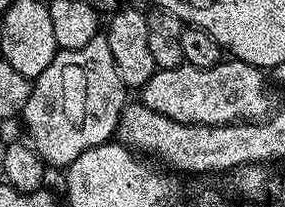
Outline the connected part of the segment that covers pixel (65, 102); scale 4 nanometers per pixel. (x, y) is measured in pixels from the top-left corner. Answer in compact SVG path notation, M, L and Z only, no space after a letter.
M106 36L89 39L89 43L85 43L85 47L80 49L59 49L53 63L49 63L49 67L45 67L45 71L34 78L29 103L25 103L25 111L21 115L21 121L27 124L26 136L48 166L71 165L77 155L98 145L108 144L116 136L119 116L123 114L123 106L129 101L126 92L128 90L121 75L117 75L117 63L113 63L113 51L109 51Z

